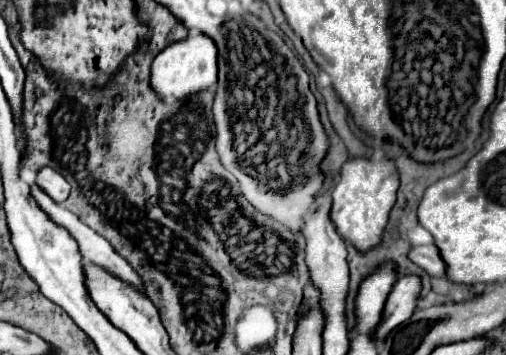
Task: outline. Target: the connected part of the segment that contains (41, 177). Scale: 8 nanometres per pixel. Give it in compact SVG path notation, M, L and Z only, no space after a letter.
M42 167L36 175L36 185L40 185L42 191L46 191L56 203L66 201L66 197L70 195L70 185L68 181L52 167Z

